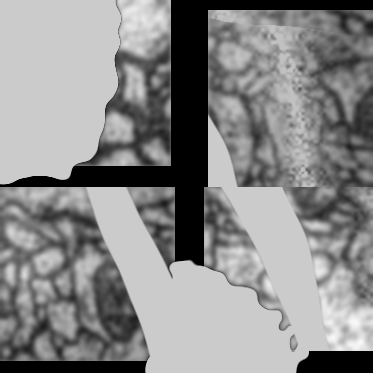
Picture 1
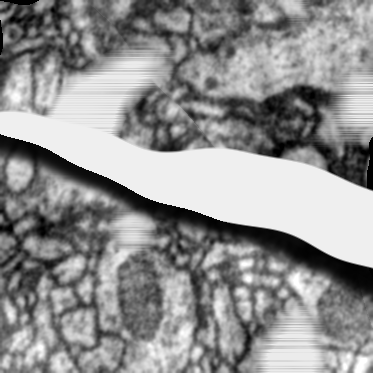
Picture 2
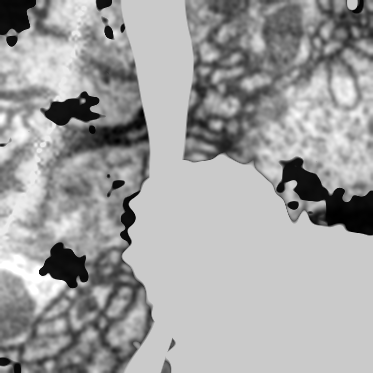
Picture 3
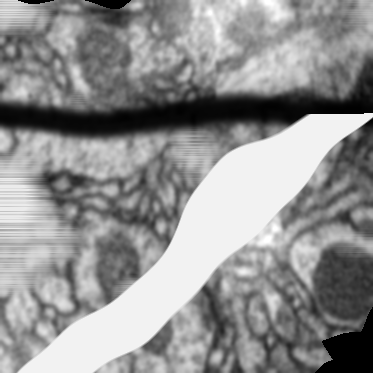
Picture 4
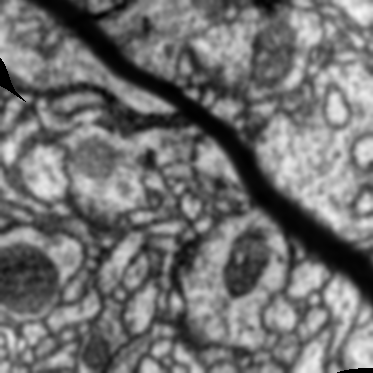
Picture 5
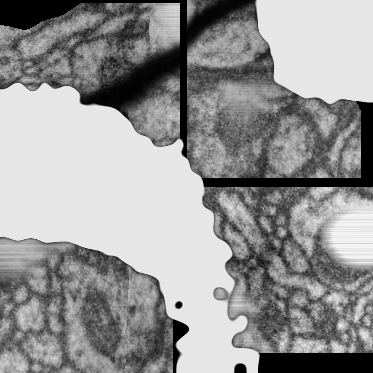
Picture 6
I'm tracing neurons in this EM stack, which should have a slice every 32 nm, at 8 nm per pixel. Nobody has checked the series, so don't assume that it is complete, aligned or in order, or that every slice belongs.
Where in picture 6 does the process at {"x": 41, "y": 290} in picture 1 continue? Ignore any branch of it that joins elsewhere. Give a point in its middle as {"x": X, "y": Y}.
{"x": 31, "y": 316}

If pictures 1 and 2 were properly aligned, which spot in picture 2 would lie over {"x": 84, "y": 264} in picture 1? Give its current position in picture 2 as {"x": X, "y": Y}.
{"x": 106, "y": 262}

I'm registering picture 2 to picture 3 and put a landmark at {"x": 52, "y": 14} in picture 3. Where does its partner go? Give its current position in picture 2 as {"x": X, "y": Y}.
{"x": 300, "y": 7}

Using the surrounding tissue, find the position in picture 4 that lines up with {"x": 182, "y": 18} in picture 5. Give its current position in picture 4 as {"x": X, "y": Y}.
{"x": 196, "y": 30}

